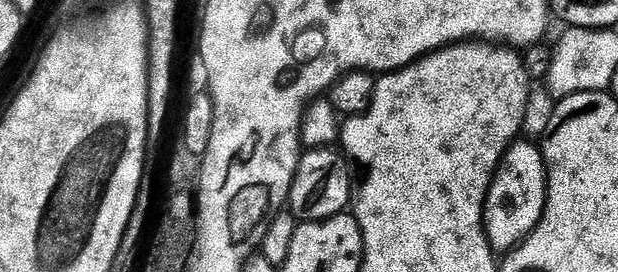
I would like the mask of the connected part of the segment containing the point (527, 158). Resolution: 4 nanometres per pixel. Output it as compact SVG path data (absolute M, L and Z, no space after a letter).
M515 140L506 150L486 196L486 238L490 240L491 249L498 255L517 249L530 236L530 232L540 223L546 206L546 161L535 142L533 145L530 141L522 140Z

